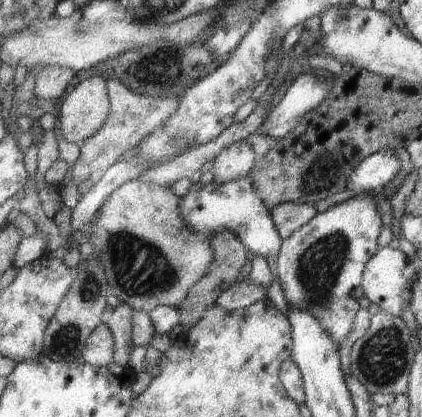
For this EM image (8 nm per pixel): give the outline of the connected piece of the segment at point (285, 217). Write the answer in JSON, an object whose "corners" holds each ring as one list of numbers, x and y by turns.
{"corners":[[285,203,272,209,271,214,276,228,284,240,314,220,319,211,314,205]]}

